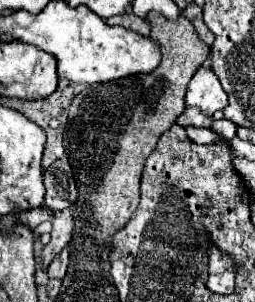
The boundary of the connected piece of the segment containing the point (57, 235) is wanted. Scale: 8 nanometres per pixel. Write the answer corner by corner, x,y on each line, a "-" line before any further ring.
66,208
58,214
54,214
54,228
52,228
52,240
44,246
40,252
40,262
42,266
48,266
54,256
60,254
60,250
72,240
72,230
74,230
74,208

